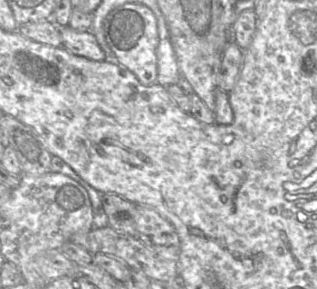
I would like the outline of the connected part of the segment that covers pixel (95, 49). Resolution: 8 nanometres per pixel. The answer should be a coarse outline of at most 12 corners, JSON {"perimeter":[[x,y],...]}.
{"perimeter":[[59,26],[62,47],[94,61],[106,59],[95,35],[89,30]]}

